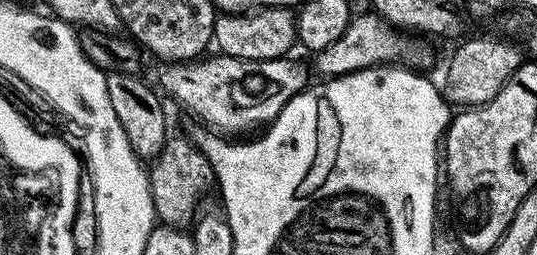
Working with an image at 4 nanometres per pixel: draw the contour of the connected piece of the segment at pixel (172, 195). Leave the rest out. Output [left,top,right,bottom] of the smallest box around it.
[148,134,215,228]

